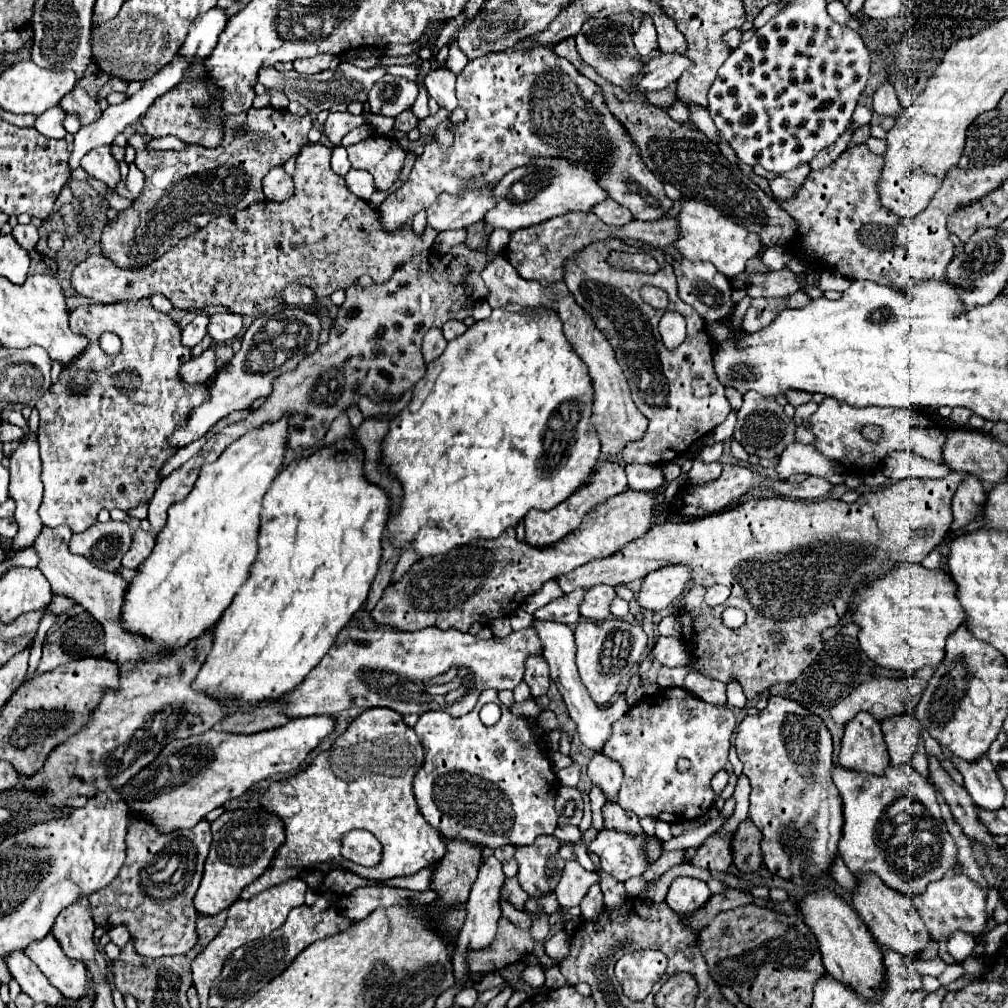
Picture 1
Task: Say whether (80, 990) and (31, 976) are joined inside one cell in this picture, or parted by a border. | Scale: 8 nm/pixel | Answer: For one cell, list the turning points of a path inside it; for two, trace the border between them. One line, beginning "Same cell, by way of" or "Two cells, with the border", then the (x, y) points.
Two cells, with the border (24, 951), (26, 956), (48, 978), (50, 984), (63, 994), (64, 998)

